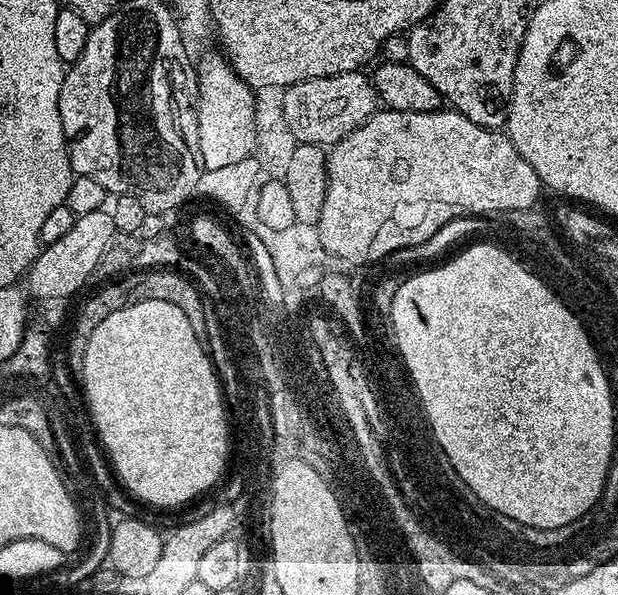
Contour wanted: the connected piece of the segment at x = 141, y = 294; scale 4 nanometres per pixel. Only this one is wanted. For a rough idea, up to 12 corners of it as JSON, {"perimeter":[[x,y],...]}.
{"perimeter":[[172,267],[105,284],[81,307],[72,349],[83,354],[94,327],[146,299],[174,303],[207,342],[196,281]]}

